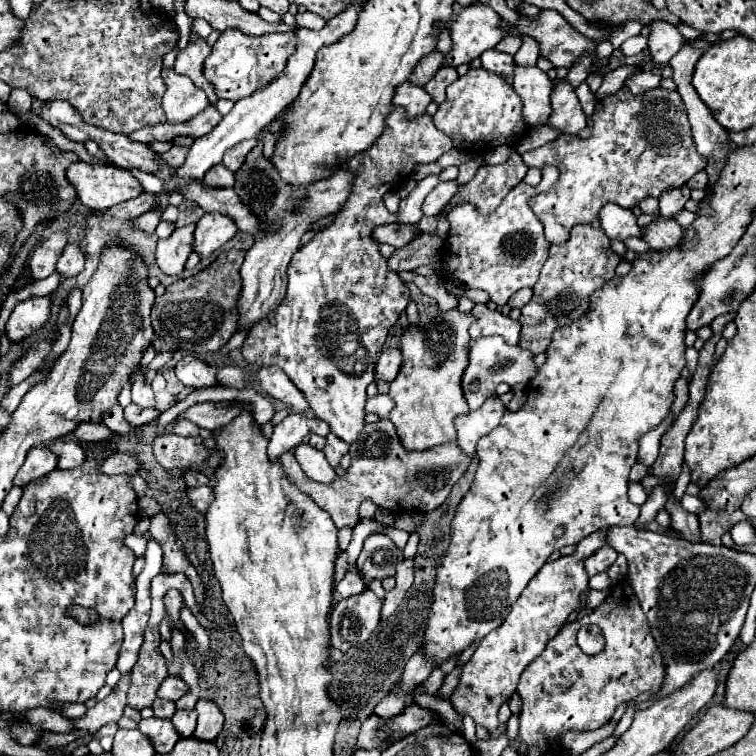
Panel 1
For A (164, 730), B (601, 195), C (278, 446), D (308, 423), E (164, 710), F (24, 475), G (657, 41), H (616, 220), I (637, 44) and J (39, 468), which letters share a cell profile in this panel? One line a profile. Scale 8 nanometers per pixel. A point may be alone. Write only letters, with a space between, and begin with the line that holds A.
A
B
C D
E
F J
G
H
I

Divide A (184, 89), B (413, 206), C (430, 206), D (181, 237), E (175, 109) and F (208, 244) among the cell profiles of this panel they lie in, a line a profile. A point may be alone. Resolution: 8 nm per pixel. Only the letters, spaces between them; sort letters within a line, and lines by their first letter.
A E
B
C
D
F

